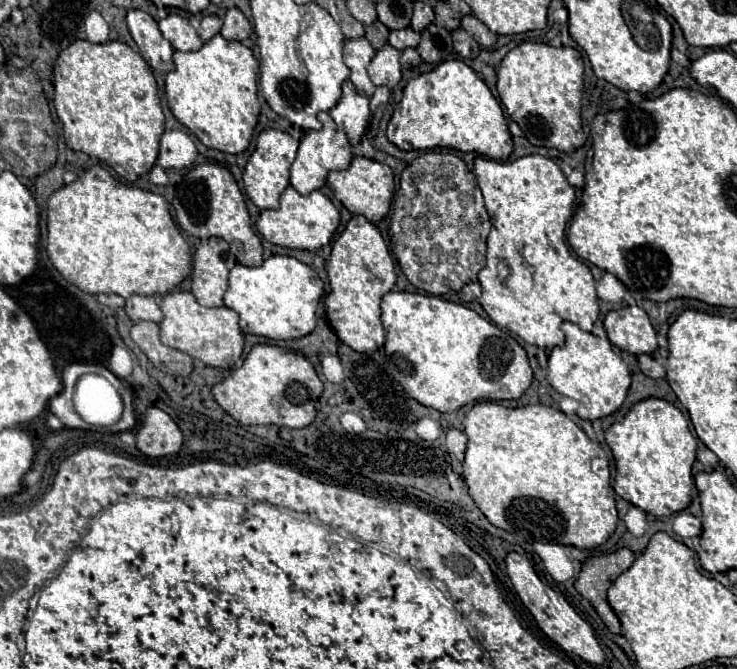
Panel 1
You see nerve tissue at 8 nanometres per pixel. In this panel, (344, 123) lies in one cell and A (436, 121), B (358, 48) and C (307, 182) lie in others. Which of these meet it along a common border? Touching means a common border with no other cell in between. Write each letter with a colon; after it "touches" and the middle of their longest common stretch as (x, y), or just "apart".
A: apart
B: touches (356, 90)
C: touches (341, 129)

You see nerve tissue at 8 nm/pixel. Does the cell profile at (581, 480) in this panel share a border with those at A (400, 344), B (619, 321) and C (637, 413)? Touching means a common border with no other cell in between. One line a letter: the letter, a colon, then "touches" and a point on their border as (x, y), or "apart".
A: touches (488, 400)
B: apart
C: touches (611, 482)

